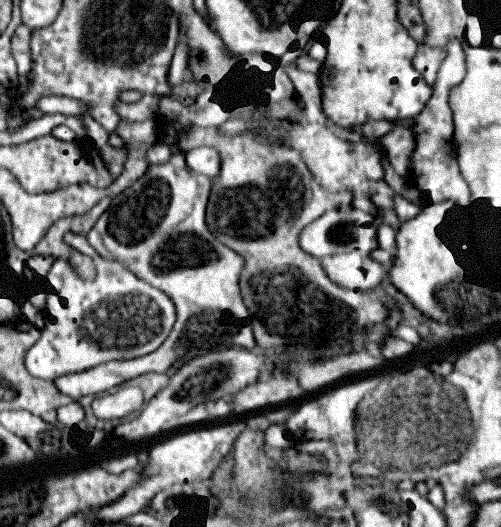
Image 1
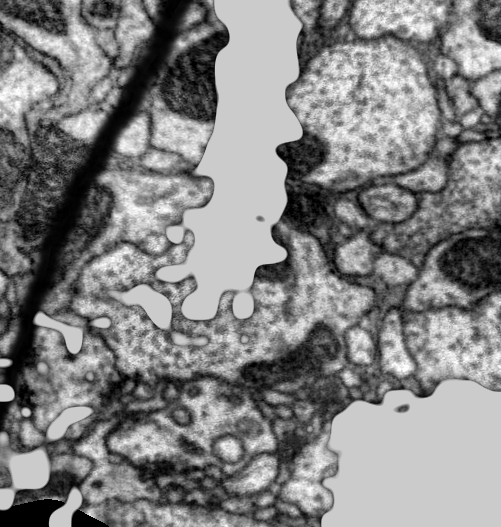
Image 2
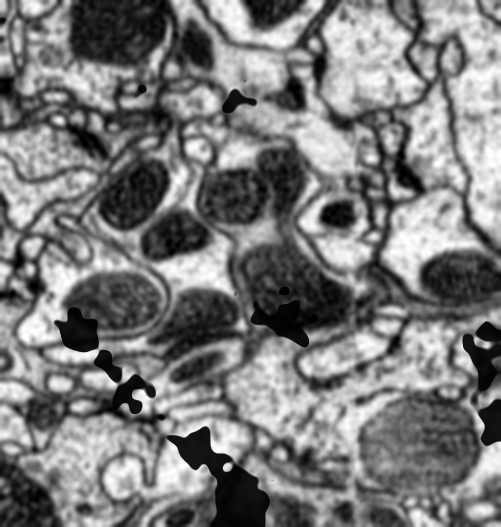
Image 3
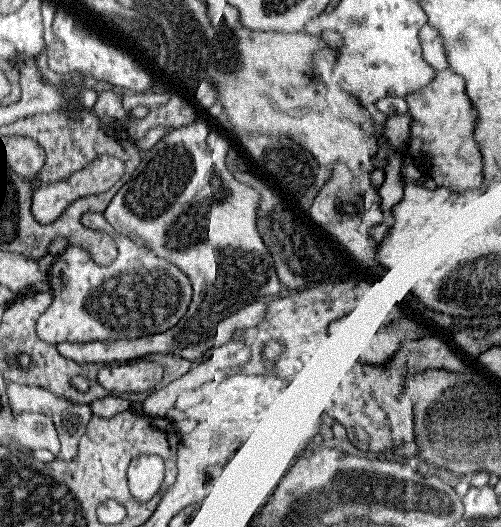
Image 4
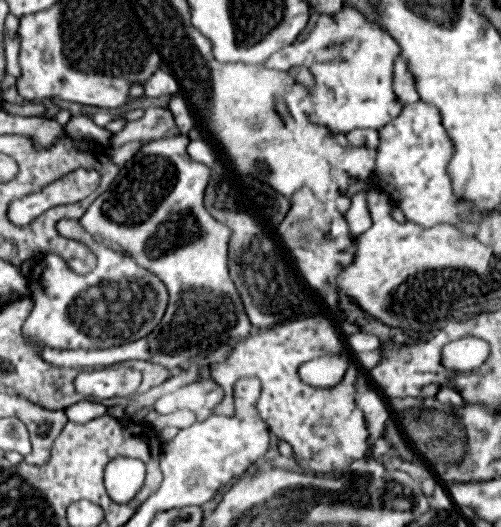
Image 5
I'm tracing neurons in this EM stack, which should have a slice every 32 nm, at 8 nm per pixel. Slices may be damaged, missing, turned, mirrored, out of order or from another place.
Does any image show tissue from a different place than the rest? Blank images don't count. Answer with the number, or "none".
2

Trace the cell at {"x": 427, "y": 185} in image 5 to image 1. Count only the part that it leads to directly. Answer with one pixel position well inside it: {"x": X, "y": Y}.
{"x": 434, "y": 168}

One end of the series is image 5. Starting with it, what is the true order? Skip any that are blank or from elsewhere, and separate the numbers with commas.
5, 4, 3, 1

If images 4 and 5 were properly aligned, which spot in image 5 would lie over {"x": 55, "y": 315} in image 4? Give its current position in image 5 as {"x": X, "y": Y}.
{"x": 37, "y": 322}

